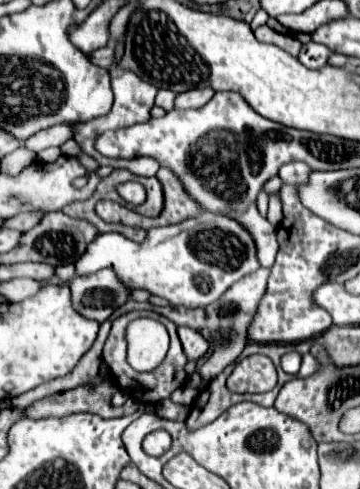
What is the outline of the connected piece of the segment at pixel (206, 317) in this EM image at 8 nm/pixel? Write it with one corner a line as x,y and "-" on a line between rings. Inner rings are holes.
258,269
252,275
246,275
242,281
234,283
216,303
210,303
210,307
198,307
198,309
188,309
188,307
154,307
158,313
166,315
172,319
176,325
186,325
204,335
204,339
212,345
212,355
206,359
206,363
200,367
202,379
214,379
222,373
224,367
234,363
242,349
248,345
248,329
250,321
256,315
256,307
262,301
262,295
266,293
266,283
270,277
270,269

